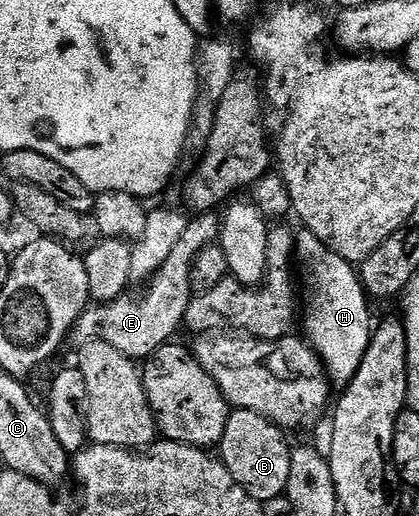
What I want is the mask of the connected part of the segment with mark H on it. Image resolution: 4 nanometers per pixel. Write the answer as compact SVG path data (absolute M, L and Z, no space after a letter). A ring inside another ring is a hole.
M304 229L295 235L295 263L305 267L299 271L299 287L303 292L304 338L316 351L334 388L344 389L359 373L363 353L367 353L371 326L369 306L371 300L365 293L358 268L335 253L315 233Z

